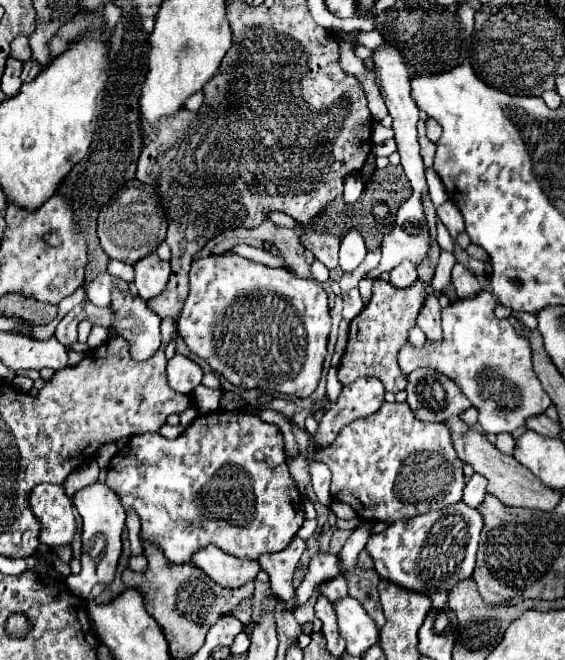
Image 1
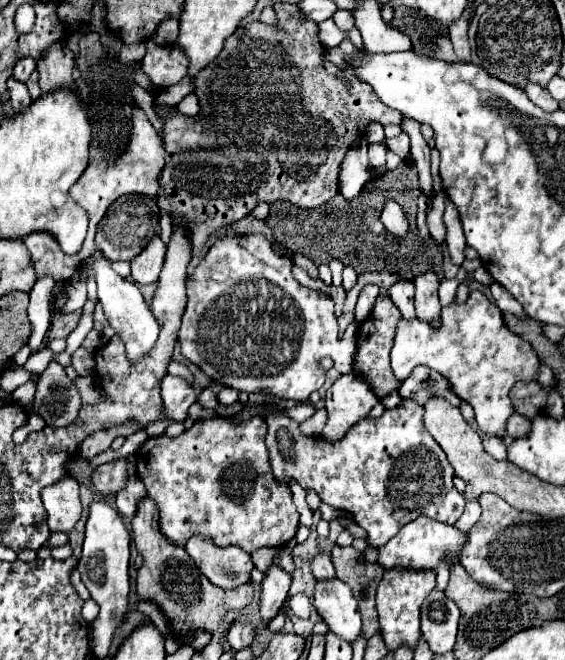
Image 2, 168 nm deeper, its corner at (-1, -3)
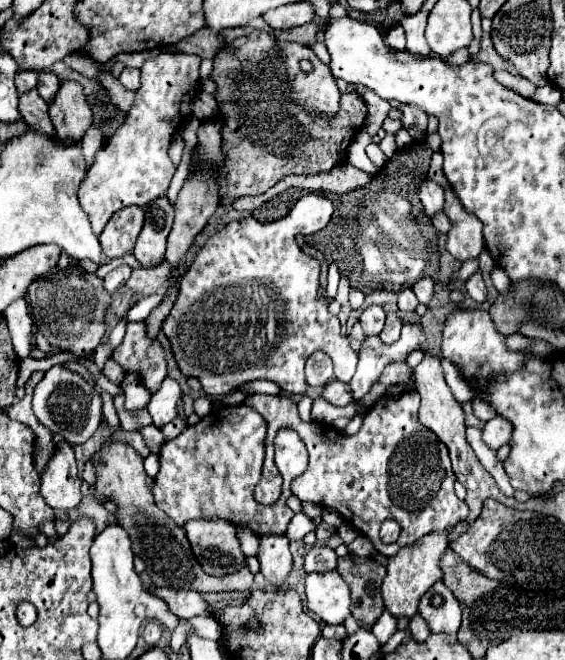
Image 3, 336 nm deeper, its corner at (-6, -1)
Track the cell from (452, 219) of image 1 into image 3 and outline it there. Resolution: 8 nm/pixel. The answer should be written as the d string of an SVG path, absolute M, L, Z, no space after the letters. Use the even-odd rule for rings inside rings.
M424 179L418 187L418 197L424 205L424 211L432 217L436 211L440 211L444 207L444 191L438 183L430 181L430 179Z

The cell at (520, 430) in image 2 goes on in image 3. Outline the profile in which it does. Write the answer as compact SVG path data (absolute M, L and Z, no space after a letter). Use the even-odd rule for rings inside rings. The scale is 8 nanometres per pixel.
M494 417L482 427L482 441L490 449L500 449L502 445L506 445L510 435L512 435L512 425L502 417Z

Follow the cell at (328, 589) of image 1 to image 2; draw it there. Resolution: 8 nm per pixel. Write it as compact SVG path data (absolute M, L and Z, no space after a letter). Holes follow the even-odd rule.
M325 551L325 553L319 553L313 563L311 563L311 571L315 575L317 581L327 581L327 579L335 579L335 569L333 569L333 563L331 563L331 555Z

